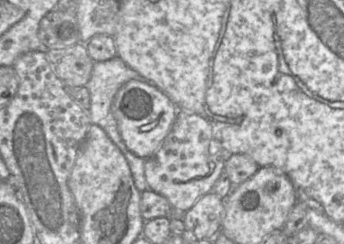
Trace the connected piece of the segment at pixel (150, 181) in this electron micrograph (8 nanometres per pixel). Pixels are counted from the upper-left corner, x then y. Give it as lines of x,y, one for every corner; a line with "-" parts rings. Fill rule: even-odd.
179,111
159,148
145,159
145,178
150,190
170,202
173,213
183,214
212,188
224,172
228,152
219,132
205,117
188,111

